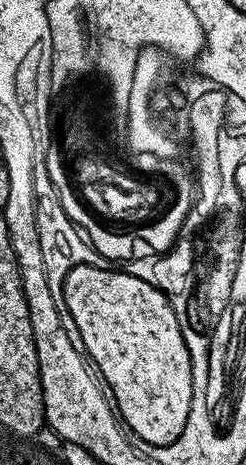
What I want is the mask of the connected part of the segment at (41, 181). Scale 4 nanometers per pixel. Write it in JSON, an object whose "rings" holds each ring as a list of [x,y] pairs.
{"rings":[[[35,159],[33,166],[33,183],[36,189],[36,220],[37,232],[40,235],[40,248],[43,249],[44,268],[48,272],[48,288],[52,291],[52,300],[56,303],[56,310],[60,313],[61,324],[71,341],[72,348],[86,353],[84,338],[80,334],[75,321],[72,320],[72,314],[68,312],[67,302],[64,300],[62,286],[67,278],[71,268],[83,265],[93,265],[99,261],[99,254],[87,242],[82,232],[73,221],[64,212],[63,205],[60,204],[59,194],[51,184],[51,177],[48,176],[46,163],[43,159]]]}

